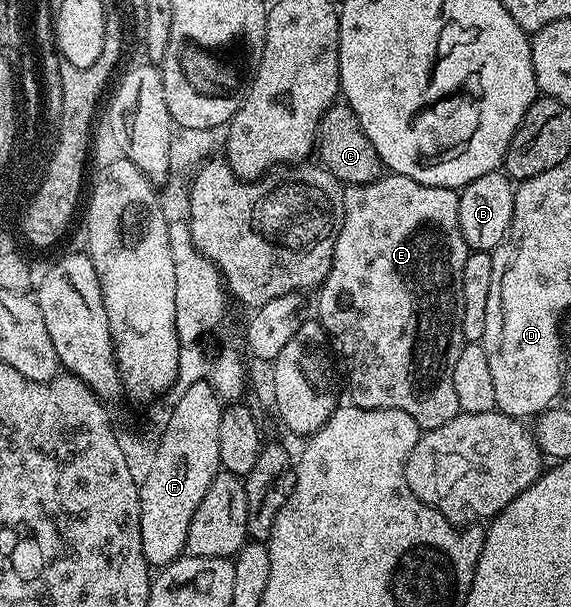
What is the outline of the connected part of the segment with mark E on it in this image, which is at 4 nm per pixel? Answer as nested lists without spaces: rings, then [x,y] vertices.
[[[384,173],[379,178],[365,185],[344,186],[343,189],[343,224],[337,233],[337,245],[333,249],[333,265],[323,278],[318,288],[319,324],[327,330],[327,338],[334,354],[343,358],[347,366],[347,387],[351,390],[350,402],[365,409],[401,409],[401,413],[409,413],[413,421],[423,431],[432,431],[454,415],[460,414],[457,405],[457,393],[453,390],[453,365],[457,365],[457,356],[465,342],[461,333],[461,313],[463,298],[461,297],[461,269],[465,269],[465,261],[469,254],[467,242],[459,228],[457,205],[459,191],[454,187],[434,187],[421,185],[421,181],[413,181],[404,175]]]

